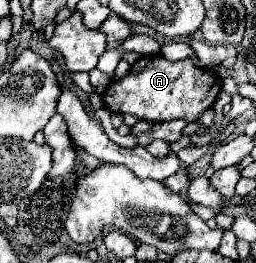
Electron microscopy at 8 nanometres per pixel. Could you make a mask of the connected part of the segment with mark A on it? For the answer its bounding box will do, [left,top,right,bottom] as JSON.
[103,54,221,122]

